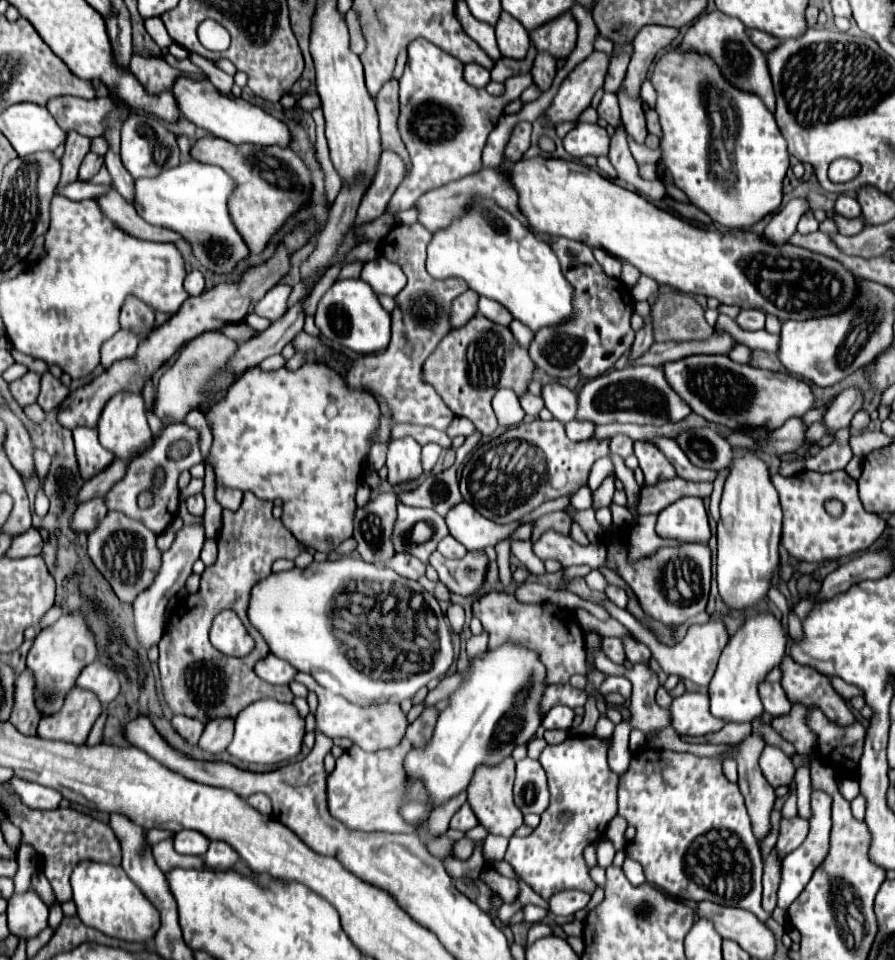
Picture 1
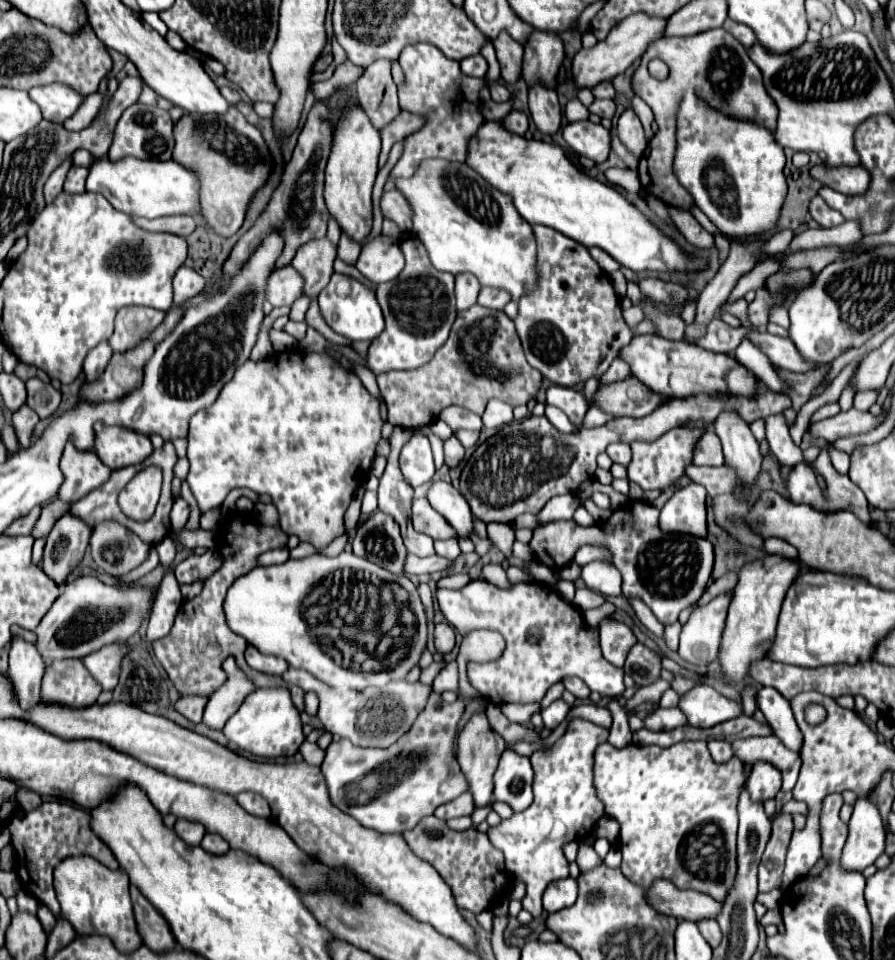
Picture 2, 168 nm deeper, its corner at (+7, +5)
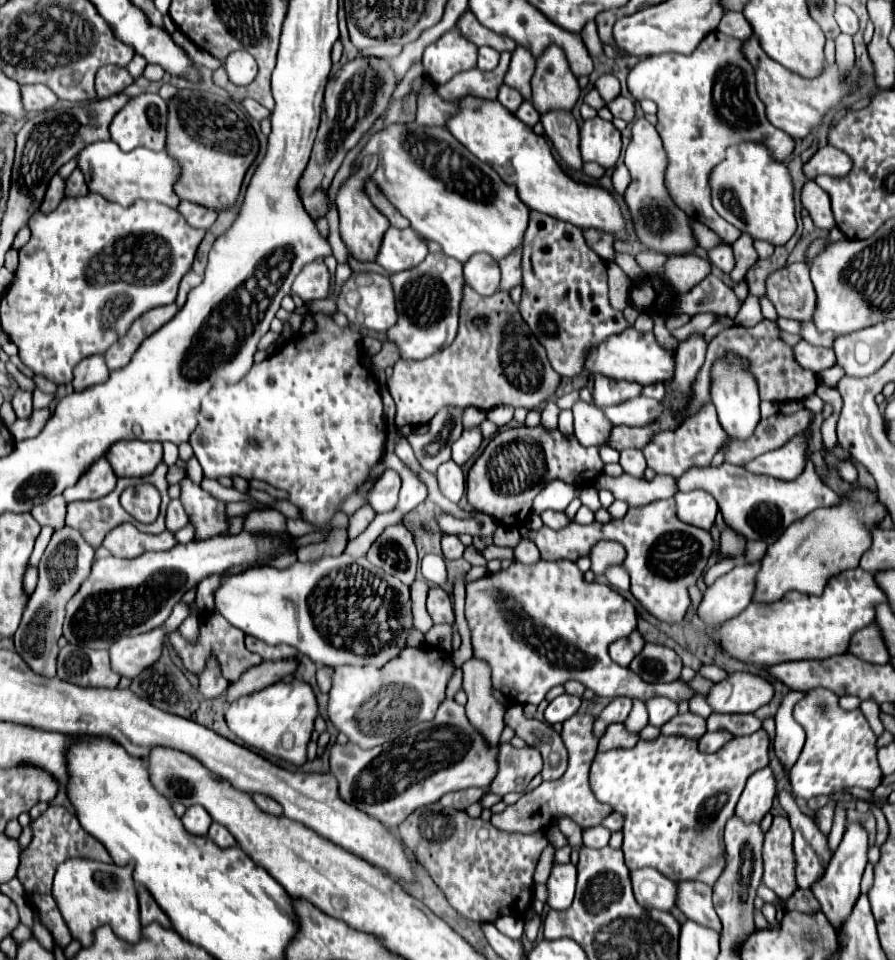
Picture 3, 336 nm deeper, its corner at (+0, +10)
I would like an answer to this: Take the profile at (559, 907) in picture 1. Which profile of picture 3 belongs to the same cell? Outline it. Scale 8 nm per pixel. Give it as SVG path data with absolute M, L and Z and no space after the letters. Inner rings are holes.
M553 863L551 875L547 881L549 887L549 901L547 905L555 911L563 911L571 907L573 893L575 893L575 883L577 883L577 869L571 863L557 865Z

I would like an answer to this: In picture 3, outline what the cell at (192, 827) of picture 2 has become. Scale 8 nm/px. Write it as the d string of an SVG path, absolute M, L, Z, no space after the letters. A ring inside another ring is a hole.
M193 805L185 811L185 815L181 817L185 829L193 835L207 835L207 829L211 827L213 819L209 817L209 813L201 807L201 805Z

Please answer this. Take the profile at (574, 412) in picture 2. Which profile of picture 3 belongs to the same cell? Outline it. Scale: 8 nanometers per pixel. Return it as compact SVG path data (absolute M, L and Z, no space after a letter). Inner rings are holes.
M577 401L573 407L575 415L575 437L581 443L581 429L583 429L583 445L585 447L601 447L609 443L609 433L613 429L611 421L603 417L603 411L597 409L595 405Z

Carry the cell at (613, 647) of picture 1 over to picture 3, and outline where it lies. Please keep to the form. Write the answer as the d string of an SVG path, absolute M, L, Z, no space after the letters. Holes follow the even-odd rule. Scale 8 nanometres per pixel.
M633 631L629 637L617 639L609 645L609 655L615 663L619 663L621 667L629 667L629 663L633 661L633 657L643 649L645 641L639 635L639 631Z

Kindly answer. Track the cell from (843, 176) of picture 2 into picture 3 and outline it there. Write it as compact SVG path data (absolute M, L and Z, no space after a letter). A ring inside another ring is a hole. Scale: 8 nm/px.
M825 145L803 165L803 173L809 179L815 179L817 175L823 175L823 173L833 177L843 177L851 171L851 167L853 163L843 151L839 151L837 147Z

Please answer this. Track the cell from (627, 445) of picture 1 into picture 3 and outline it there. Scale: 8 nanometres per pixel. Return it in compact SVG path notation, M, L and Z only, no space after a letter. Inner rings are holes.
M623 449L621 451L621 461L619 461L619 465L623 467L623 471L627 473L627 475L631 475L631 477L643 477L643 473L645 473L645 457L643 457L643 453L639 453L639 449Z

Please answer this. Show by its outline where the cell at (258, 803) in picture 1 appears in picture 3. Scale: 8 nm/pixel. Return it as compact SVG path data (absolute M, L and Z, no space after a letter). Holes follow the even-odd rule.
M253 795L253 801L259 805L259 809L263 809L265 813L273 813L275 817L281 815L281 805L277 801L273 801L267 795Z

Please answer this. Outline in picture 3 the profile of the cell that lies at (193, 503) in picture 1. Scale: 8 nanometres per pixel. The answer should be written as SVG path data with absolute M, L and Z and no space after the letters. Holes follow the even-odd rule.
M175 499L175 501L171 501L169 503L169 507L167 507L167 517L165 517L165 523L167 523L167 529L171 531L171 533L175 533L175 531L179 531L179 529L183 529L185 525L187 525L187 513L183 511L183 505Z

